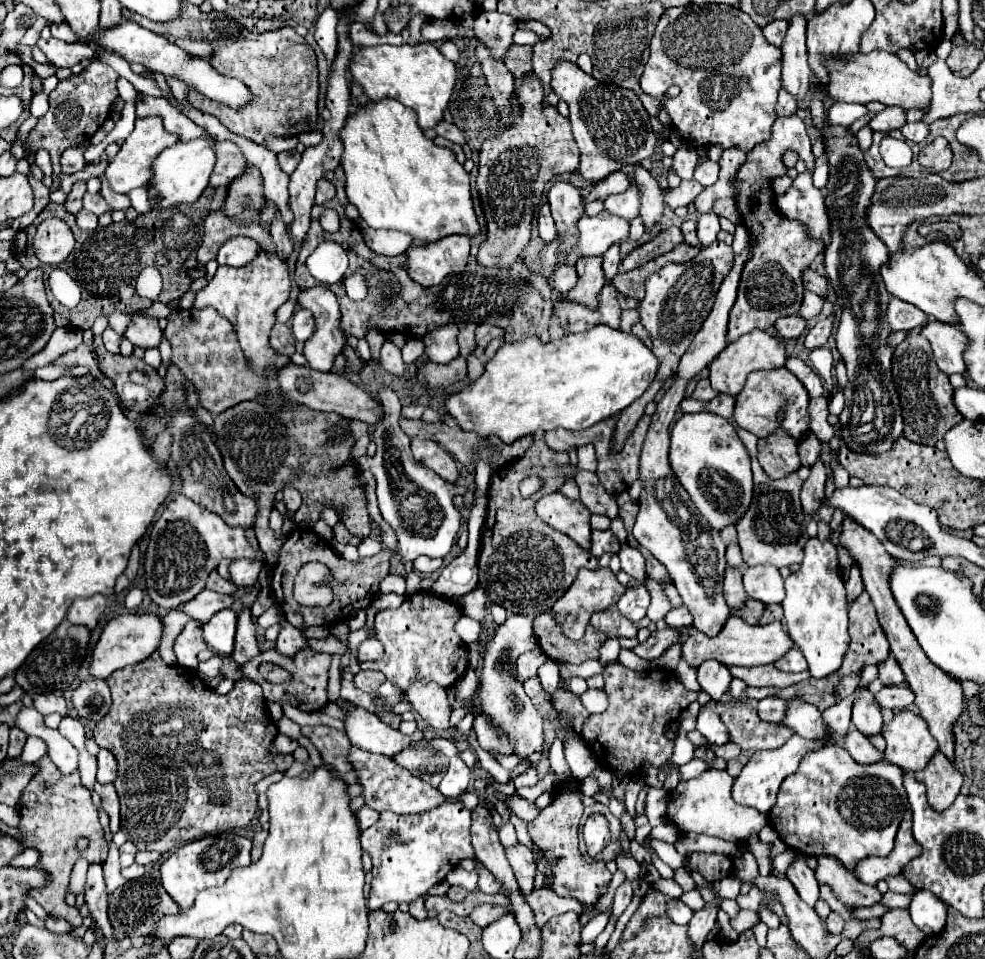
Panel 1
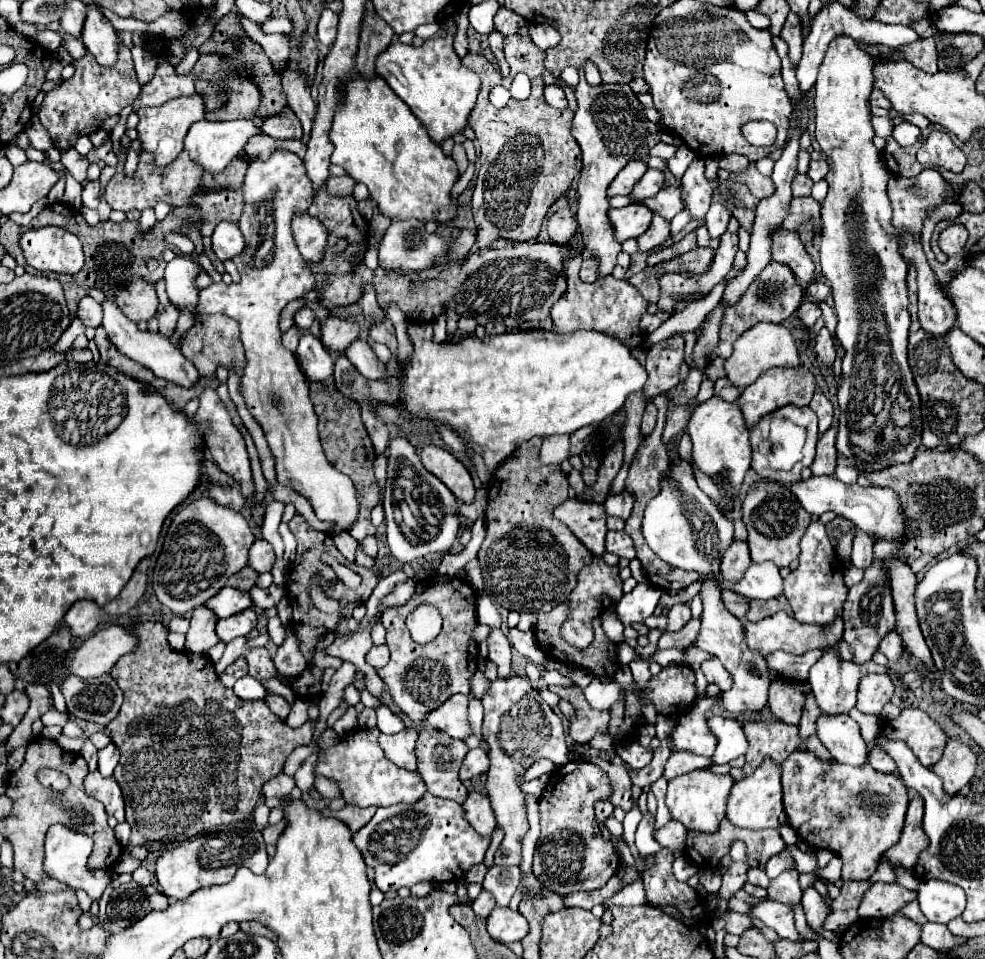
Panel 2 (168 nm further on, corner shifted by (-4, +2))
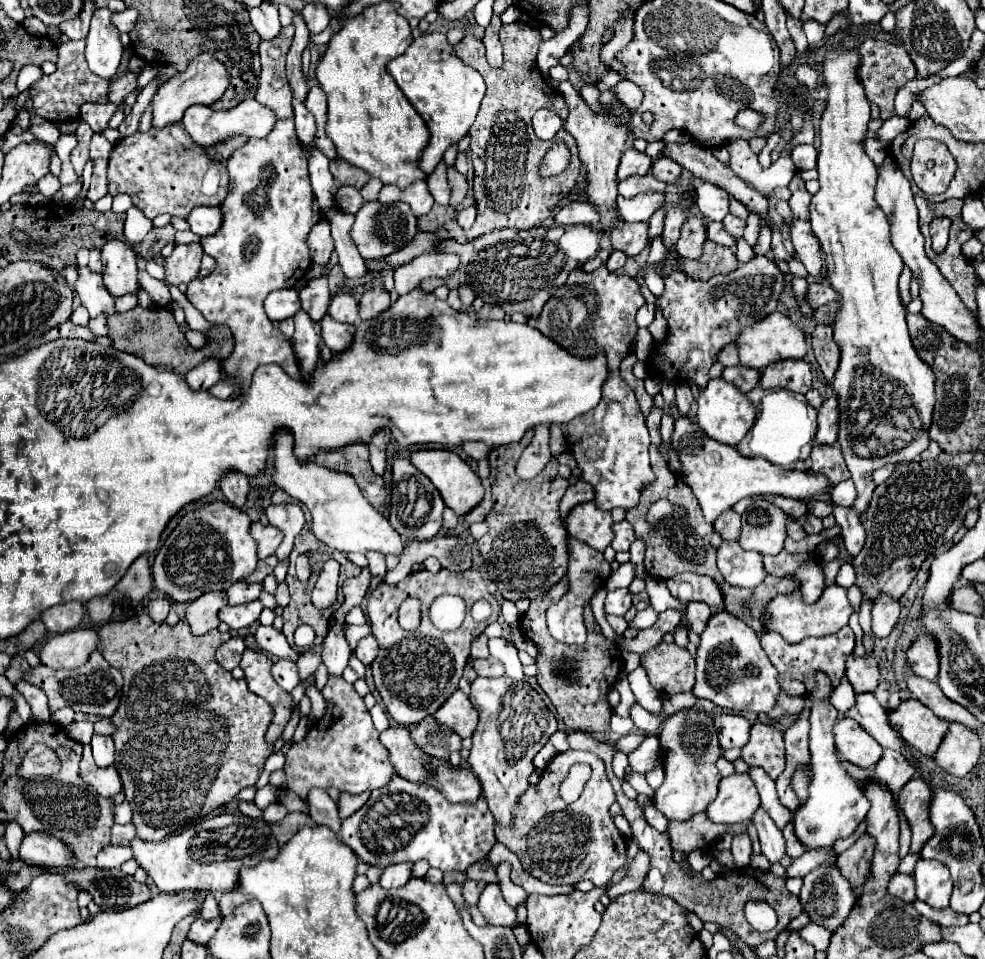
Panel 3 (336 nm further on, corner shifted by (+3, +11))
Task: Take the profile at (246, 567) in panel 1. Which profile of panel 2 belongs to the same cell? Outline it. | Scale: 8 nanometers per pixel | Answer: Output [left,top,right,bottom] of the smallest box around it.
[248,539,276,573]

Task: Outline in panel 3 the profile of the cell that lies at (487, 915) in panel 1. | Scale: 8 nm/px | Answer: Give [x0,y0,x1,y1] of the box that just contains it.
[463,880,485,904]

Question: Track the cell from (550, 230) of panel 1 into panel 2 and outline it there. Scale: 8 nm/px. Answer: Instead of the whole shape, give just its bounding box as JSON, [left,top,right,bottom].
[548,209,578,245]

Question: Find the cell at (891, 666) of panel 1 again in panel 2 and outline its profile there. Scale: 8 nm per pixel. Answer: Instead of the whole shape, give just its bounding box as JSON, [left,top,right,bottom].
[880,631,904,663]

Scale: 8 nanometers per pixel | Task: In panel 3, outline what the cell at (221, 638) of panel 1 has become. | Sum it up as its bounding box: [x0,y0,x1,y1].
[219,600,263,630]

